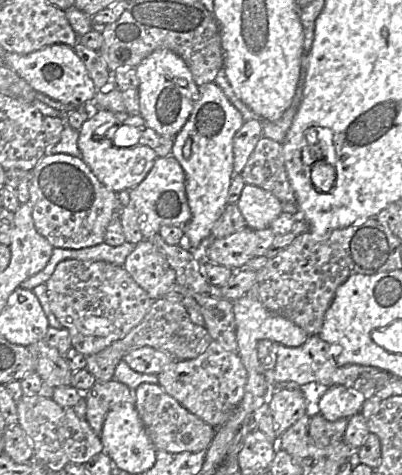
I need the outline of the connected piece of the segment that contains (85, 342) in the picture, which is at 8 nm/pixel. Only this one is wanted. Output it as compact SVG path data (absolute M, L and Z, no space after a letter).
M63 260L45 284L50 310L69 331L72 348L85 356L98 353L127 335L143 320L155 301L130 277L123 266L106 261Z

